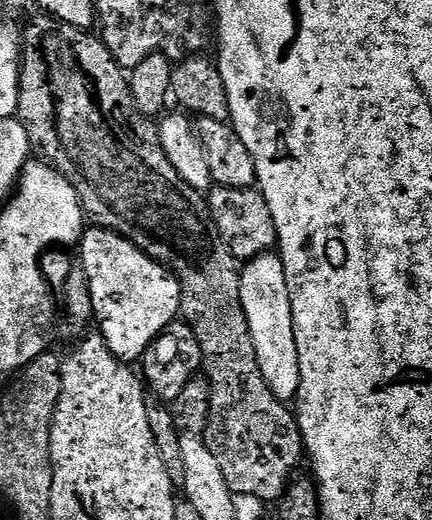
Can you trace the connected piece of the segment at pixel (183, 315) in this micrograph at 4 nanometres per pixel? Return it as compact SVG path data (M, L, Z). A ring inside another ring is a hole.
M41 18L45 20L37 20L34 24L29 24L23 28L21 37L21 63L19 65L19 79L17 82L17 115L32 141L32 147L43 155L49 156L53 152L53 147L56 146L61 151L61 157L58 158L55 168L58 173L67 181L70 189L75 193L86 217L101 215L106 225L112 231L121 233L125 239L132 242L135 247L141 252L146 252L156 264L162 264L172 272L173 277L179 284L181 291L181 308L179 316L184 323L188 324L193 329L197 345L201 351L201 362L203 365L204 379L209 382L209 421L203 433L203 441L205 443L205 452L211 457L211 460L219 464L219 470L223 470L223 478L227 482L229 491L239 495L253 495L262 502L280 501L285 494L285 489L290 483L293 471L297 468L297 463L302 463L303 460L303 441L301 432L297 428L297 418L292 411L289 412L284 403L275 398L271 394L261 371L259 370L259 362L255 358L255 346L251 342L251 334L247 326L247 318L243 314L243 306L241 305L241 273L239 271L238 261L233 259L233 256L225 245L221 243L217 233L213 230L213 221L209 218L209 210L206 201L202 199L198 193L179 178L177 171L171 166L171 162L167 158L165 151L161 146L161 133L158 125L152 119L146 118L140 114L134 107L132 98L129 94L129 82L126 73L117 61L113 59L113 55L107 50L105 43L96 35L90 34L88 31L76 28L75 26L67 26L61 20L52 18ZM37 116L54 116L57 119L57 128L53 124L48 124L47 121L41 120L37 124Z

